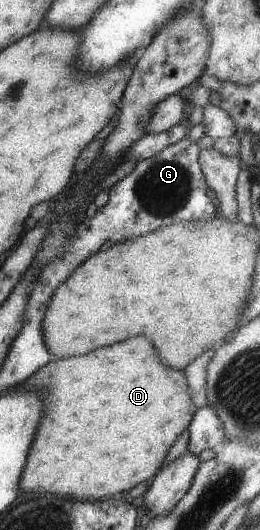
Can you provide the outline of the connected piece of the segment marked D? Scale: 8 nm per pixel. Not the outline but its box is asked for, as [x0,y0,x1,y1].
[19,336,196,502]

